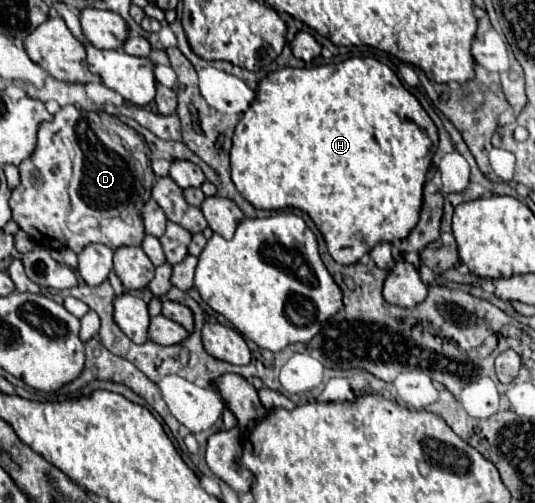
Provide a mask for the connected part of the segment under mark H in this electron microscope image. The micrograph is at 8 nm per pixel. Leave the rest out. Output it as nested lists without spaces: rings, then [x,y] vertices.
[[[356,57],[342,61],[338,65],[321,65],[313,67],[284,67],[278,71],[268,73],[256,91],[256,101],[250,105],[250,109],[240,117],[236,125],[236,133],[232,139],[232,151],[230,151],[230,163],[232,163],[232,181],[236,189],[242,193],[244,199],[248,199],[256,209],[286,209],[294,207],[310,215],[310,219],[316,223],[318,231],[324,237],[326,249],[336,259],[336,263],[352,265],[358,263],[362,257],[366,257],[374,245],[378,243],[394,243],[402,241],[410,235],[410,231],[416,227],[420,219],[422,209],[422,191],[428,167],[432,163],[432,141],[426,135],[426,129],[416,125],[408,113],[422,113],[422,107],[418,99],[400,83],[394,71],[390,71],[386,65],[382,65],[378,59],[370,57]]]

